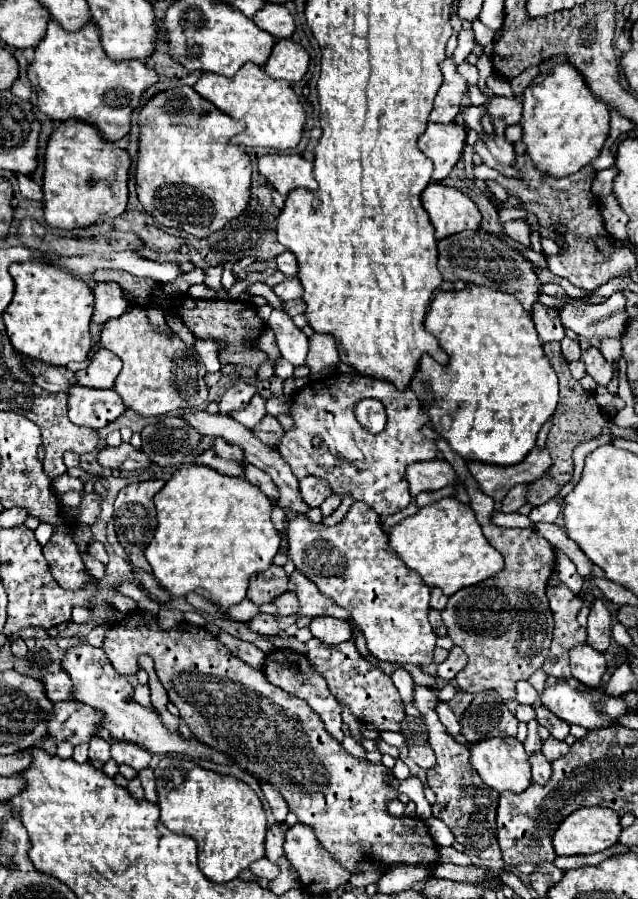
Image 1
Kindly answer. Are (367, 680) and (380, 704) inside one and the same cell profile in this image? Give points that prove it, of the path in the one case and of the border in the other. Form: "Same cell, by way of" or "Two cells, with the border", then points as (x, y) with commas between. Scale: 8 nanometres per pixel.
Same cell, by way of (374, 690)

